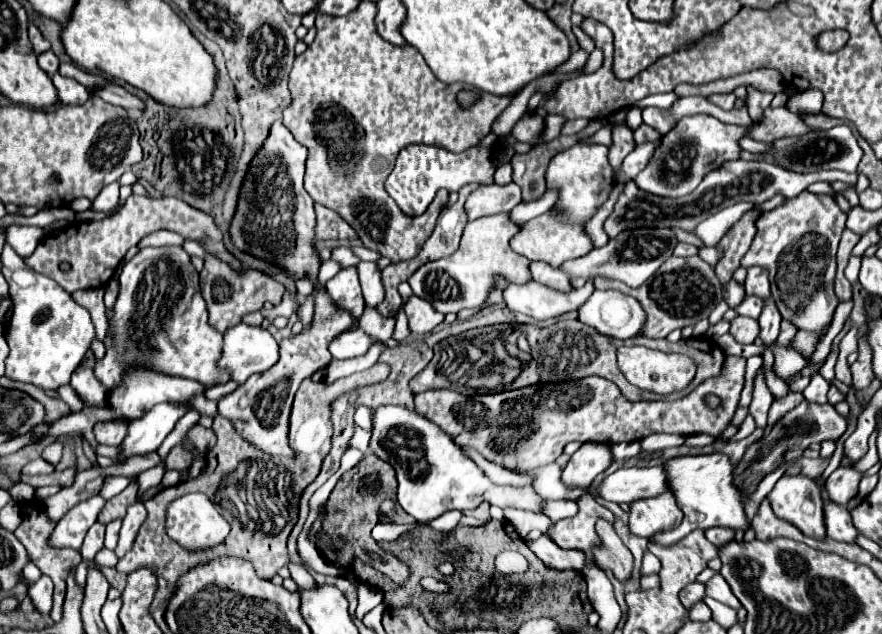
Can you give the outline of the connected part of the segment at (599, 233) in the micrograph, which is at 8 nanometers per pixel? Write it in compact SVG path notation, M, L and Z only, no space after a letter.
M617 186L613 192L609 192L609 198L593 212L593 216L589 218L589 220L585 220L583 224L581 224L581 228L583 228L583 232L593 240L593 248L599 248L601 244L607 244L607 234L603 232L603 222L605 222L605 218L611 214L611 210L613 210L613 206L615 206L615 202L617 202L617 196L619 196L619 192L621 192L621 188L623 186Z

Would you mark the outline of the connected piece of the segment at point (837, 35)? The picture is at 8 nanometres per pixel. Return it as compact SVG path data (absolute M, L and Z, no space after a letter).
M836 29L821 33L815 38L815 41L821 50L837 52L837 50L841 50L845 46L847 38L849 38L849 33L846 30Z

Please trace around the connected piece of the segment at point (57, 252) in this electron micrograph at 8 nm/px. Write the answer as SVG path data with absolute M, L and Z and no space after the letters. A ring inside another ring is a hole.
M131 194L121 212L103 220L103 222L75 222L67 226L59 236L47 236L39 242L37 250L29 258L29 268L53 278L63 290L77 292L81 288L101 288L115 274L121 258L131 246L137 246L141 238L157 230L171 230L183 238L201 240L203 236L221 242L221 232L215 226L213 218L201 210L191 208L177 198L147 198ZM67 260L71 264L69 272L61 272L59 264Z

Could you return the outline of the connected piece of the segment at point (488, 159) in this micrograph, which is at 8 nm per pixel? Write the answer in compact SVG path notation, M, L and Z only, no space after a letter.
M495 142L491 148L483 148L477 144L475 148L467 148L465 152L457 154L457 152L449 152L447 148L441 148L441 146L409 144L399 152L397 164L395 164L393 172L389 174L385 188L387 188L389 196L399 204L399 208L407 216L421 216L441 188L445 188L449 192L457 192L459 188L463 188L465 184L471 184L471 182L493 184L493 174L495 174L493 158L497 156L495 150L501 150L501 148L503 148L501 142Z

